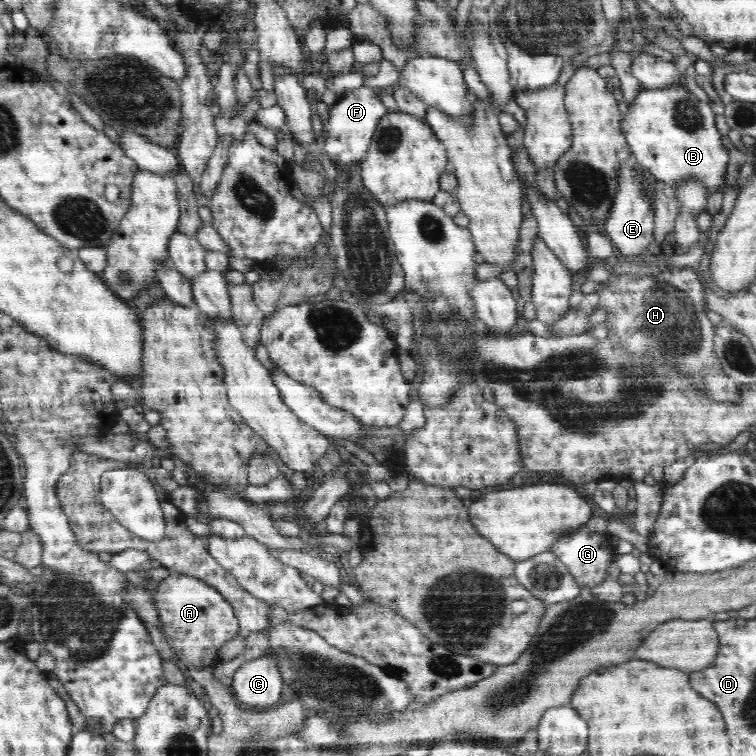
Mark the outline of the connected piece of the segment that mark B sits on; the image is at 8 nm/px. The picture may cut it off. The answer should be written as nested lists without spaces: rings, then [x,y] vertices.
[[[674,84],[664,90],[642,89],[630,106],[623,107],[623,112],[622,132],[632,159],[653,178],[674,187],[694,178],[709,194],[724,184],[728,151],[716,128],[716,114],[710,104],[698,100],[683,84]]]

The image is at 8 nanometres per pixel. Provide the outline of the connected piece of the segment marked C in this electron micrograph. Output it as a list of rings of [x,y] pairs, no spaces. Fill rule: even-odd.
[[[272,653],[245,662],[234,672],[234,698],[244,707],[268,707],[286,698],[280,665]]]

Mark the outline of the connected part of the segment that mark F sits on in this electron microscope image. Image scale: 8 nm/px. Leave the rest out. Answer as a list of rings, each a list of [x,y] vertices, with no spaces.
[[[362,86],[346,91],[331,106],[327,125],[328,137],[322,148],[337,168],[347,168],[348,165],[362,162],[368,152],[381,118],[390,111],[380,101],[380,92],[381,90],[378,88],[371,89]]]

